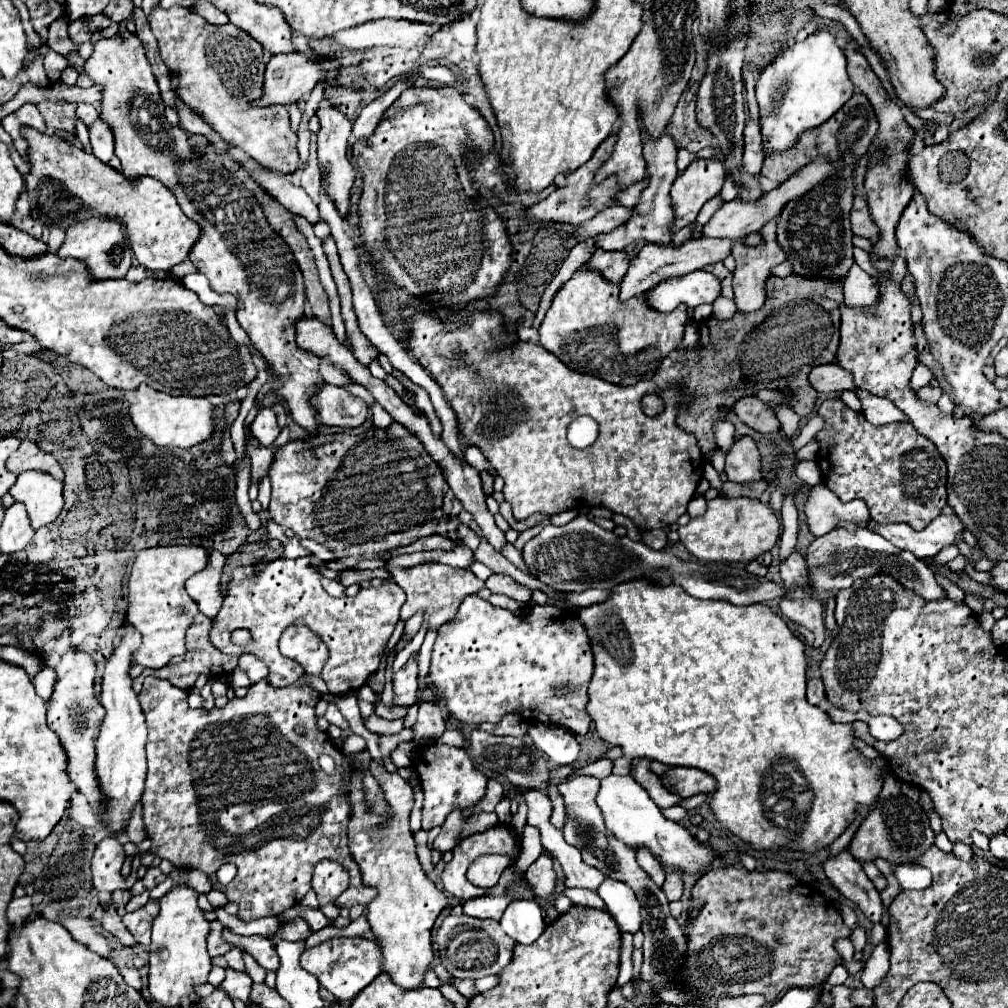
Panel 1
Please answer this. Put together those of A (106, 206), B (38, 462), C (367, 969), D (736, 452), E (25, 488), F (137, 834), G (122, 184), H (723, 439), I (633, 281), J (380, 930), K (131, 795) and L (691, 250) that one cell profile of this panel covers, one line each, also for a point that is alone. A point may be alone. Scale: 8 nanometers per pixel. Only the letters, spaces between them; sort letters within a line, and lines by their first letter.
A G
B
C
D
E
F
H
I L
J
K

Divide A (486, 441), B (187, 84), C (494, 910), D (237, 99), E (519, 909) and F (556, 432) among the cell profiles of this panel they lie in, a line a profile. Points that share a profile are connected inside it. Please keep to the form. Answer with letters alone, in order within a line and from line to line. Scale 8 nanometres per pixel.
A F
B D
C
E

